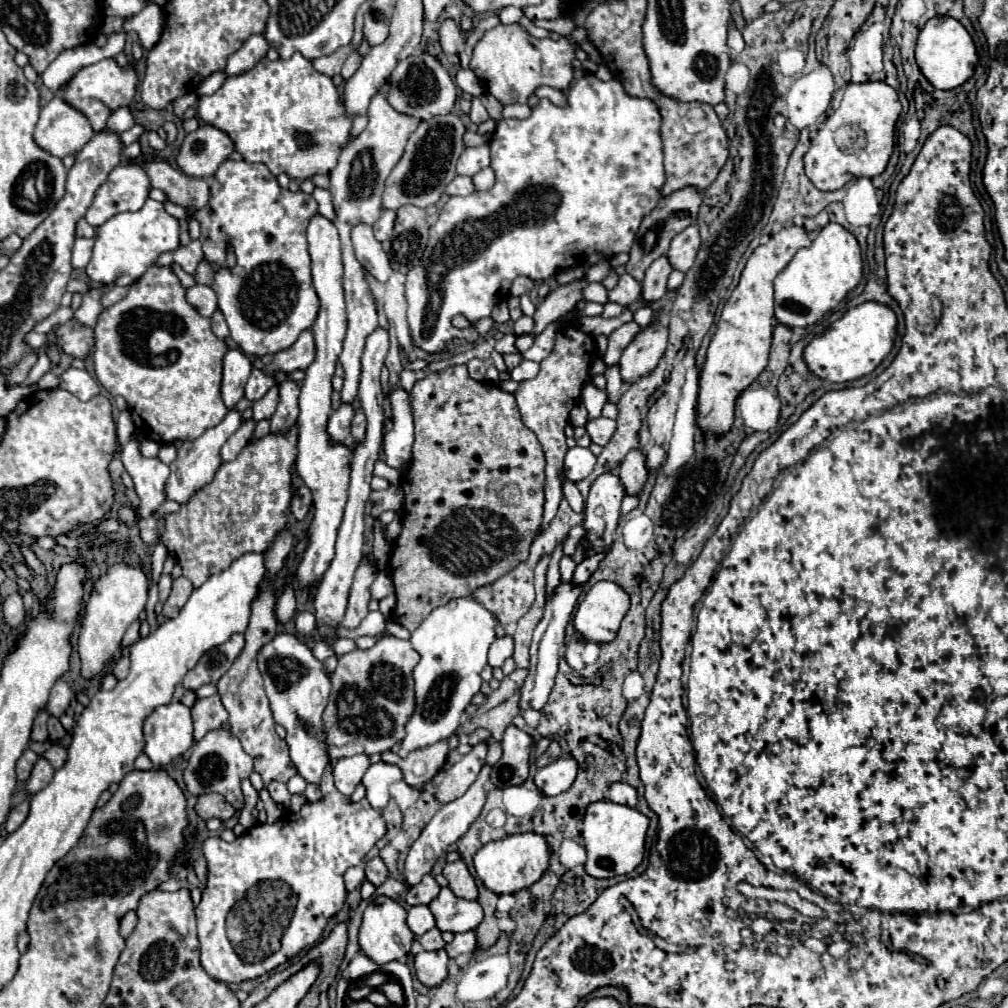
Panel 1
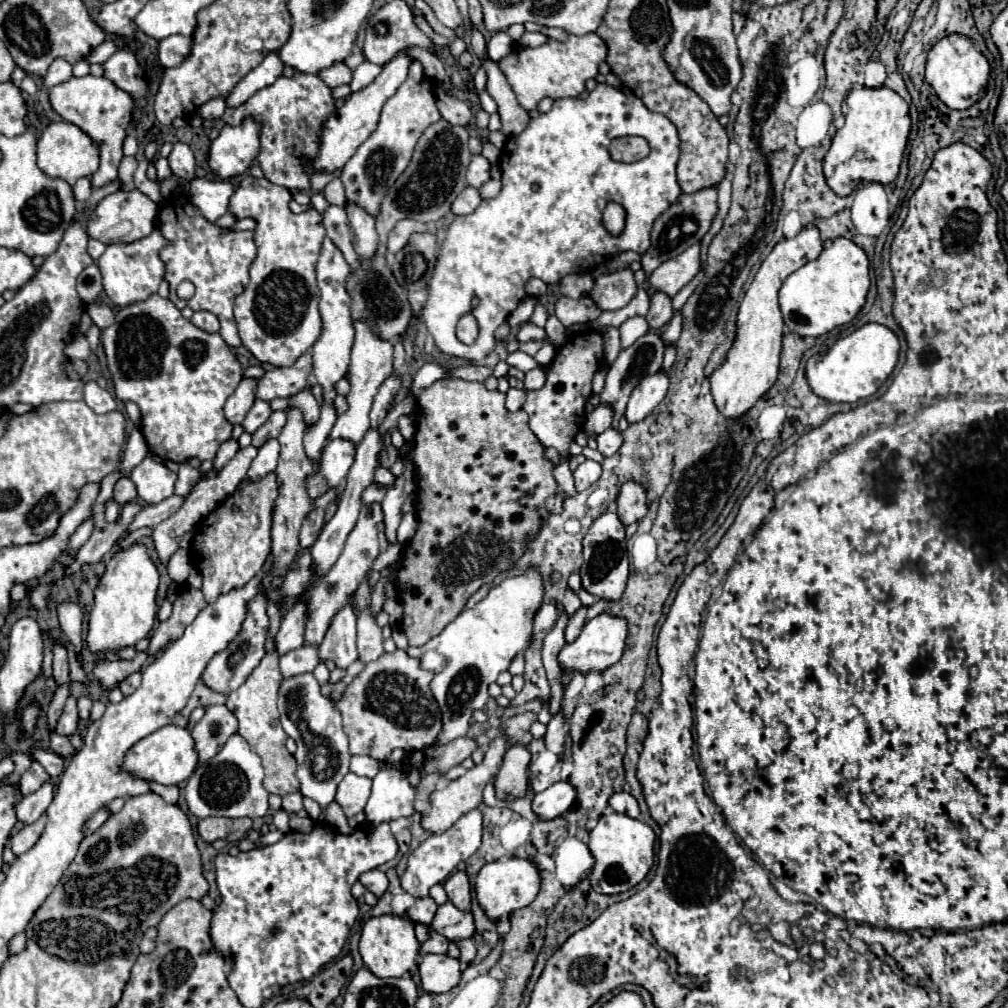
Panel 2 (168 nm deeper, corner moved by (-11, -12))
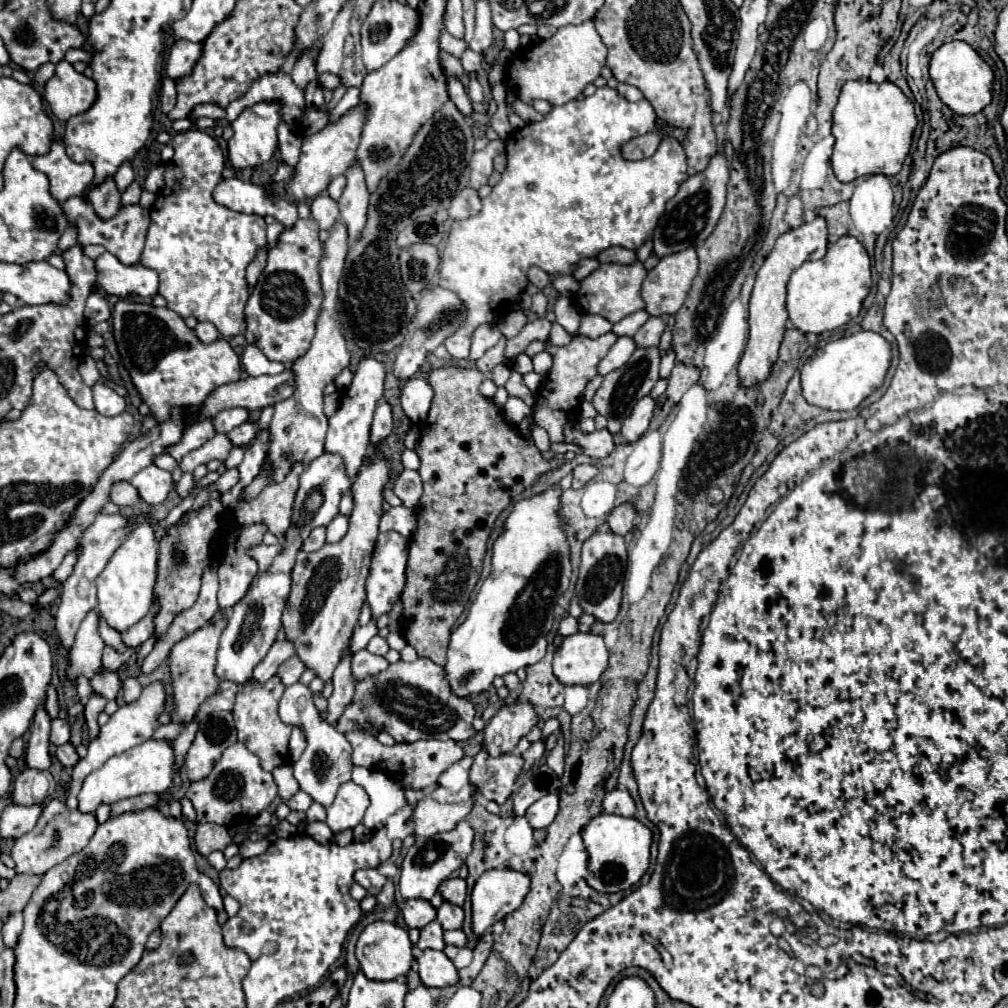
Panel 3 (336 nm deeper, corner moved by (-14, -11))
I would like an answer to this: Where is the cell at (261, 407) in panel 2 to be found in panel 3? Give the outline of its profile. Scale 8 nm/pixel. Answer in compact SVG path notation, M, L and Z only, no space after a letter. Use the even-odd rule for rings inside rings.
M245 422L239 428L233 428L227 434L227 438L231 440L233 446L243 446L243 444L247 444L247 442L251 442L255 438L255 432L257 432L257 424L255 422Z

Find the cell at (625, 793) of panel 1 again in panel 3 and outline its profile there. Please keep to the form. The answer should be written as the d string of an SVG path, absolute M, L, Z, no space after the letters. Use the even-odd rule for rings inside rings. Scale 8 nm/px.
M615 788L611 792L607 792L607 796L603 798L603 810L609 814L619 814L619 816L633 816L635 814L635 802L629 796L627 790L623 788Z

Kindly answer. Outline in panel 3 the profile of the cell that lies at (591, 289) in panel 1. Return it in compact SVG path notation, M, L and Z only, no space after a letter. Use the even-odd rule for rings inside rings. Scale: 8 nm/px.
M559 298L555 304L555 322L561 324L571 336L575 336L579 332L579 320L581 320L581 312L575 308L575 304L569 298Z

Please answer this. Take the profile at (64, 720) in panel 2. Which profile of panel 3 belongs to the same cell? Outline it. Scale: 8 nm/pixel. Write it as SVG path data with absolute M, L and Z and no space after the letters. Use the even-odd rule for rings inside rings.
M55 718L51 722L51 744L61 746L69 742L69 732L71 732L71 722L65 718Z

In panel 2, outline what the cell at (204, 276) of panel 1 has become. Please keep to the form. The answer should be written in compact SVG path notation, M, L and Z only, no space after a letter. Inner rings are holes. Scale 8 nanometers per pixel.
M170 197L164 201L158 213L158 223L164 237L170 241L166 249L160 251L162 261L166 263L164 279L170 283L170 299L178 309L192 307L194 311L204 309L214 313L220 319L220 335L230 347L240 347L240 337L236 331L236 321L232 315L234 297L244 291L248 285L248 267L256 257L256 245L252 231L230 231L228 235L220 233L220 227L206 221L200 211L188 201L188 197ZM190 281L196 287L192 299L182 301L176 295L176 285Z

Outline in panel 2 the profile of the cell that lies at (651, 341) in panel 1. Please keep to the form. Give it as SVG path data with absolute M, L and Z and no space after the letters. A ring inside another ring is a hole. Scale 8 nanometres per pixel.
M656 371L652 377L644 377L640 385L632 391L628 407L626 407L626 419L628 423L644 419L666 395L668 391L668 373Z

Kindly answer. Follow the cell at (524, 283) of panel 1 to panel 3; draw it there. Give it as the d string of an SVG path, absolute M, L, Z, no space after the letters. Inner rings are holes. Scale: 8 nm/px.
M529 268L527 270L527 278L529 282L533 282L537 288L545 288L551 282L551 276L547 272L543 272L541 268Z

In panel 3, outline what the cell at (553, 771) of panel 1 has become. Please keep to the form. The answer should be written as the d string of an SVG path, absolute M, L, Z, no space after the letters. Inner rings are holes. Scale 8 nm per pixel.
M551 792L541 800L537 800L535 804L531 804L525 812L525 818L529 820L531 828L547 828L553 822L557 810L559 810L559 794Z

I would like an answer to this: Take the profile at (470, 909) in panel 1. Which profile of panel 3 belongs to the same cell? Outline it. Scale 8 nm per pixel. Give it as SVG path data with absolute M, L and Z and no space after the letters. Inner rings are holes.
M443 902L437 908L437 920L443 926L443 930L453 930L453 928L461 928L463 924L463 910L455 904Z

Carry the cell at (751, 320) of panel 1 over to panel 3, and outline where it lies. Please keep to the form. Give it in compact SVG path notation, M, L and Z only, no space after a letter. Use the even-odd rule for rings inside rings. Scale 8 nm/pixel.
M817 216L813 222L803 222L799 228L791 228L785 234L781 234L775 242L775 248L765 258L765 264L759 268L755 288L749 300L749 340L739 362L739 376L745 386L753 386L769 378L771 366L777 360L779 344L783 340L785 322L787 322L785 296L787 296L787 282L791 272L797 270L807 260L823 258L825 252L827 252L827 226L825 220Z

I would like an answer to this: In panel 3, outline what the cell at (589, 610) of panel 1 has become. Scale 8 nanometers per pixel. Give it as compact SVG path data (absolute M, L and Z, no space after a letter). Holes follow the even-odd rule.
M577 632L561 642L553 658L553 672L563 686L589 686L607 668L609 650L603 636Z

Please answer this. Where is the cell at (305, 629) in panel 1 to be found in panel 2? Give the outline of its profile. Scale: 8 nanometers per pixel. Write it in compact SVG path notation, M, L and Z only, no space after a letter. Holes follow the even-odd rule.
M302 645L300 649L294 649L292 653L286 653L280 657L280 671L284 677L292 677L296 673L314 671L314 667L320 663L318 647L316 645Z

